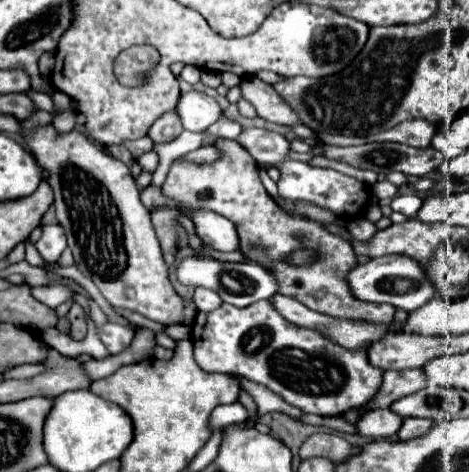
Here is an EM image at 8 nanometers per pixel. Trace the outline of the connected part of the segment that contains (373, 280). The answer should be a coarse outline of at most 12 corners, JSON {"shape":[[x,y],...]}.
{"shape":[[405,255],[351,269],[355,297],[407,313],[437,295],[429,275]]}

